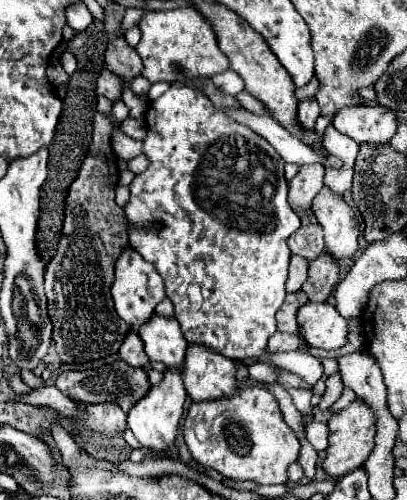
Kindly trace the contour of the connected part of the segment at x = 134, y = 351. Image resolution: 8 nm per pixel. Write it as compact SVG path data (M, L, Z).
M131 331L131 333L127 335L127 339L123 341L123 345L121 345L121 349L119 349L119 355L121 355L121 359L127 361L131 367L147 367L147 365L149 365L149 357L147 357L147 353L143 351L143 341L141 341L141 337L139 337L135 331Z

